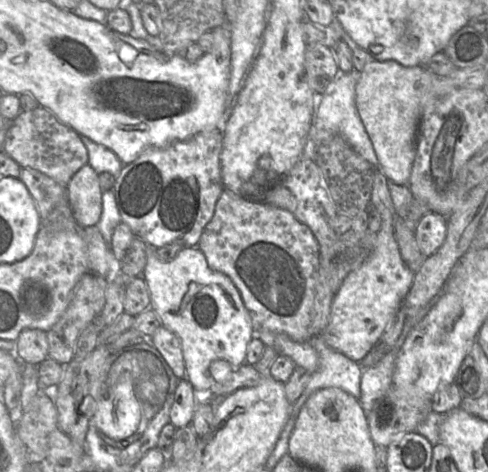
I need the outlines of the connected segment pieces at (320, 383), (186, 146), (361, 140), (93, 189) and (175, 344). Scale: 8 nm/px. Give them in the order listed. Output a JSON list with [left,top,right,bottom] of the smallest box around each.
[[292,337,361,413],[112,129,224,248],[316,69,378,169],[66,164,103,227],[152,326,186,378]]

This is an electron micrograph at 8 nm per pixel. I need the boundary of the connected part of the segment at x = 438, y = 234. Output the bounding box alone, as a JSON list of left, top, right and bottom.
[416,212,446,257]

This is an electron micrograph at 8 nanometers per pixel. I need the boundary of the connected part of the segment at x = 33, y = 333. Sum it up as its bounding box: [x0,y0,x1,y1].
[15,329,49,365]

